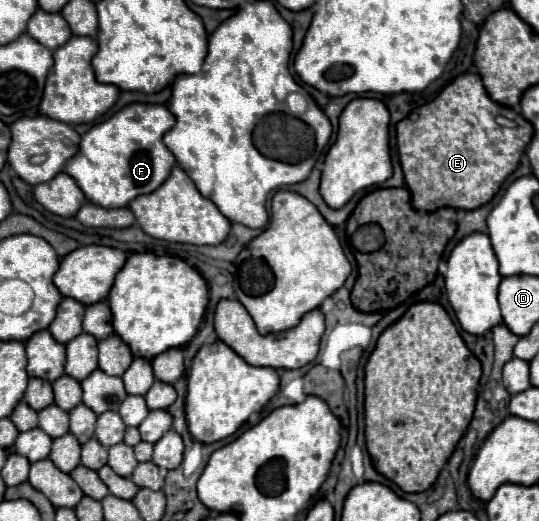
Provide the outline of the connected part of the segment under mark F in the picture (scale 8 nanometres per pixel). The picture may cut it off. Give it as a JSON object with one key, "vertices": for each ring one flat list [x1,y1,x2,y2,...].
{"vertices":[[129,104,117,114,113,114,107,122,95,124,79,144,77,156,73,156,65,172,77,180,77,186,85,192,85,198,91,204,97,204,101,208,125,208,131,200,143,194,151,194,157,190,171,174,171,168,175,166,175,156,165,148,163,134,173,128,173,114,163,104]]}

